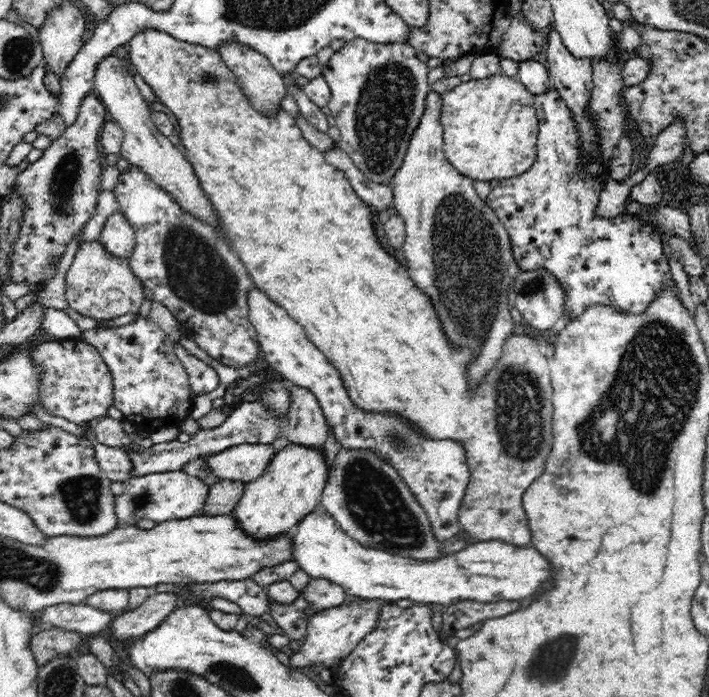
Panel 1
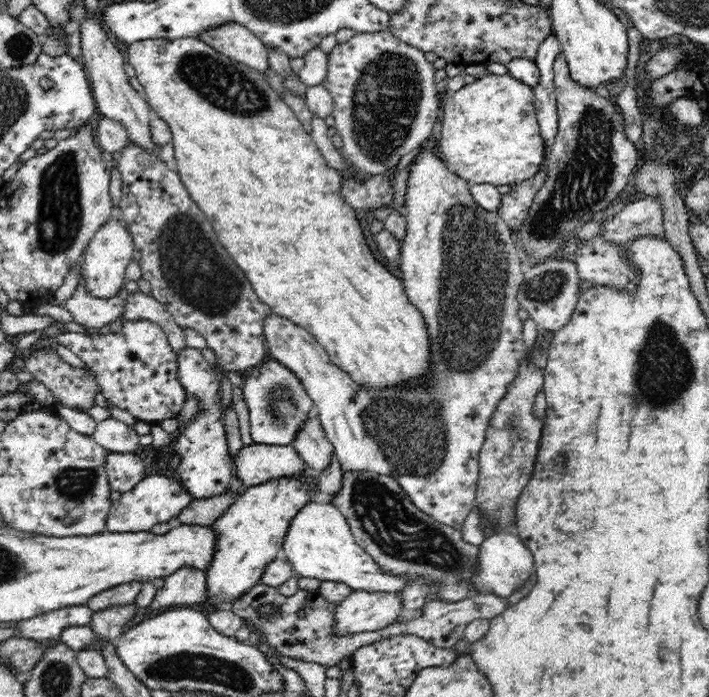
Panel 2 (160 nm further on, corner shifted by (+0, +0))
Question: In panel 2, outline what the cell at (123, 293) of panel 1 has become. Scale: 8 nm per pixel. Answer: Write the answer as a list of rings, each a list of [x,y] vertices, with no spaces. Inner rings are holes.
[[[79,284],[71,299],[65,303],[64,307],[72,315],[72,321],[78,323],[81,328],[83,328],[82,333],[90,337],[97,337],[103,335],[100,332],[103,326],[114,322],[116,318],[120,318],[120,316],[122,316],[126,309],[124,306],[124,300],[126,300],[126,296],[128,295],[129,292],[126,291],[126,287],[122,287],[119,295],[109,299],[100,299],[92,297],[92,295],[88,295],[88,291],[84,291],[84,287]]]

